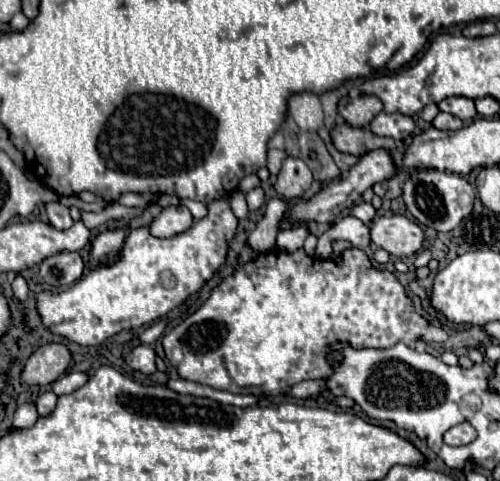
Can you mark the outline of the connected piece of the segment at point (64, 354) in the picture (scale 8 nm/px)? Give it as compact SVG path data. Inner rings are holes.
M48 343L42 345L26 363L22 379L30 385L48 385L54 383L60 375L66 373L70 365L70 351L62 343Z

